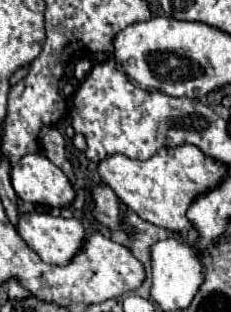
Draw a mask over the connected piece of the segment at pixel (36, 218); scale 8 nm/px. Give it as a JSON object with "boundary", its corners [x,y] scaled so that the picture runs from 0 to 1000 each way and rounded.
{"boundary":[[[212,683],[82,689],[74,747],[195,843],[229,849],[299,843],[368,766],[351,708]]]}

